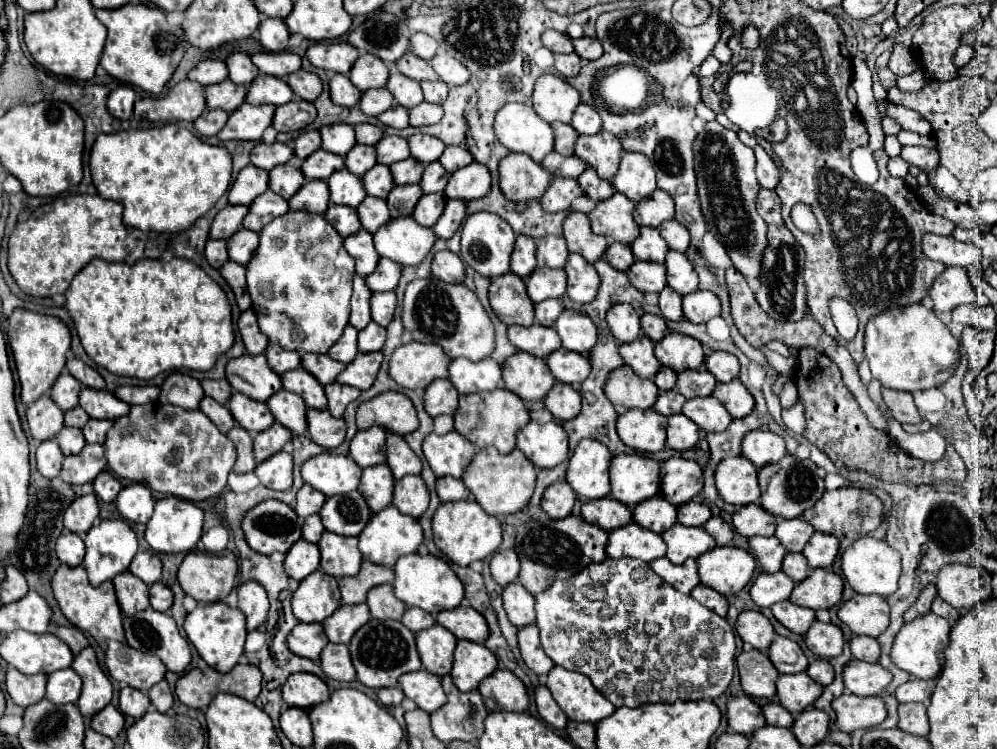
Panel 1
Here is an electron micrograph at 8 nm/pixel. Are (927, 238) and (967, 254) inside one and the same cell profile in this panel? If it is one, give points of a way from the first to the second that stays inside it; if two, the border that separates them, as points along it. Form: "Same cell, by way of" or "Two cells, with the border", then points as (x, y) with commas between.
Same cell, by way of (936, 240), (950, 257)

